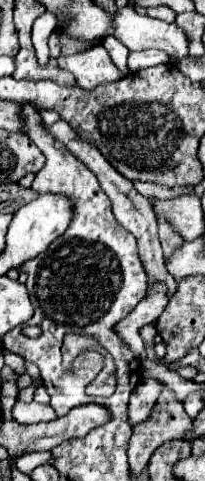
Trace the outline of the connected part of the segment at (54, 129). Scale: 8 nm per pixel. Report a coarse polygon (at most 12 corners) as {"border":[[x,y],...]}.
{"border":[[64,122],[46,126],[88,166],[112,202],[118,224],[138,240],[148,282],[168,296],[176,280],[164,266],[150,200]]}

